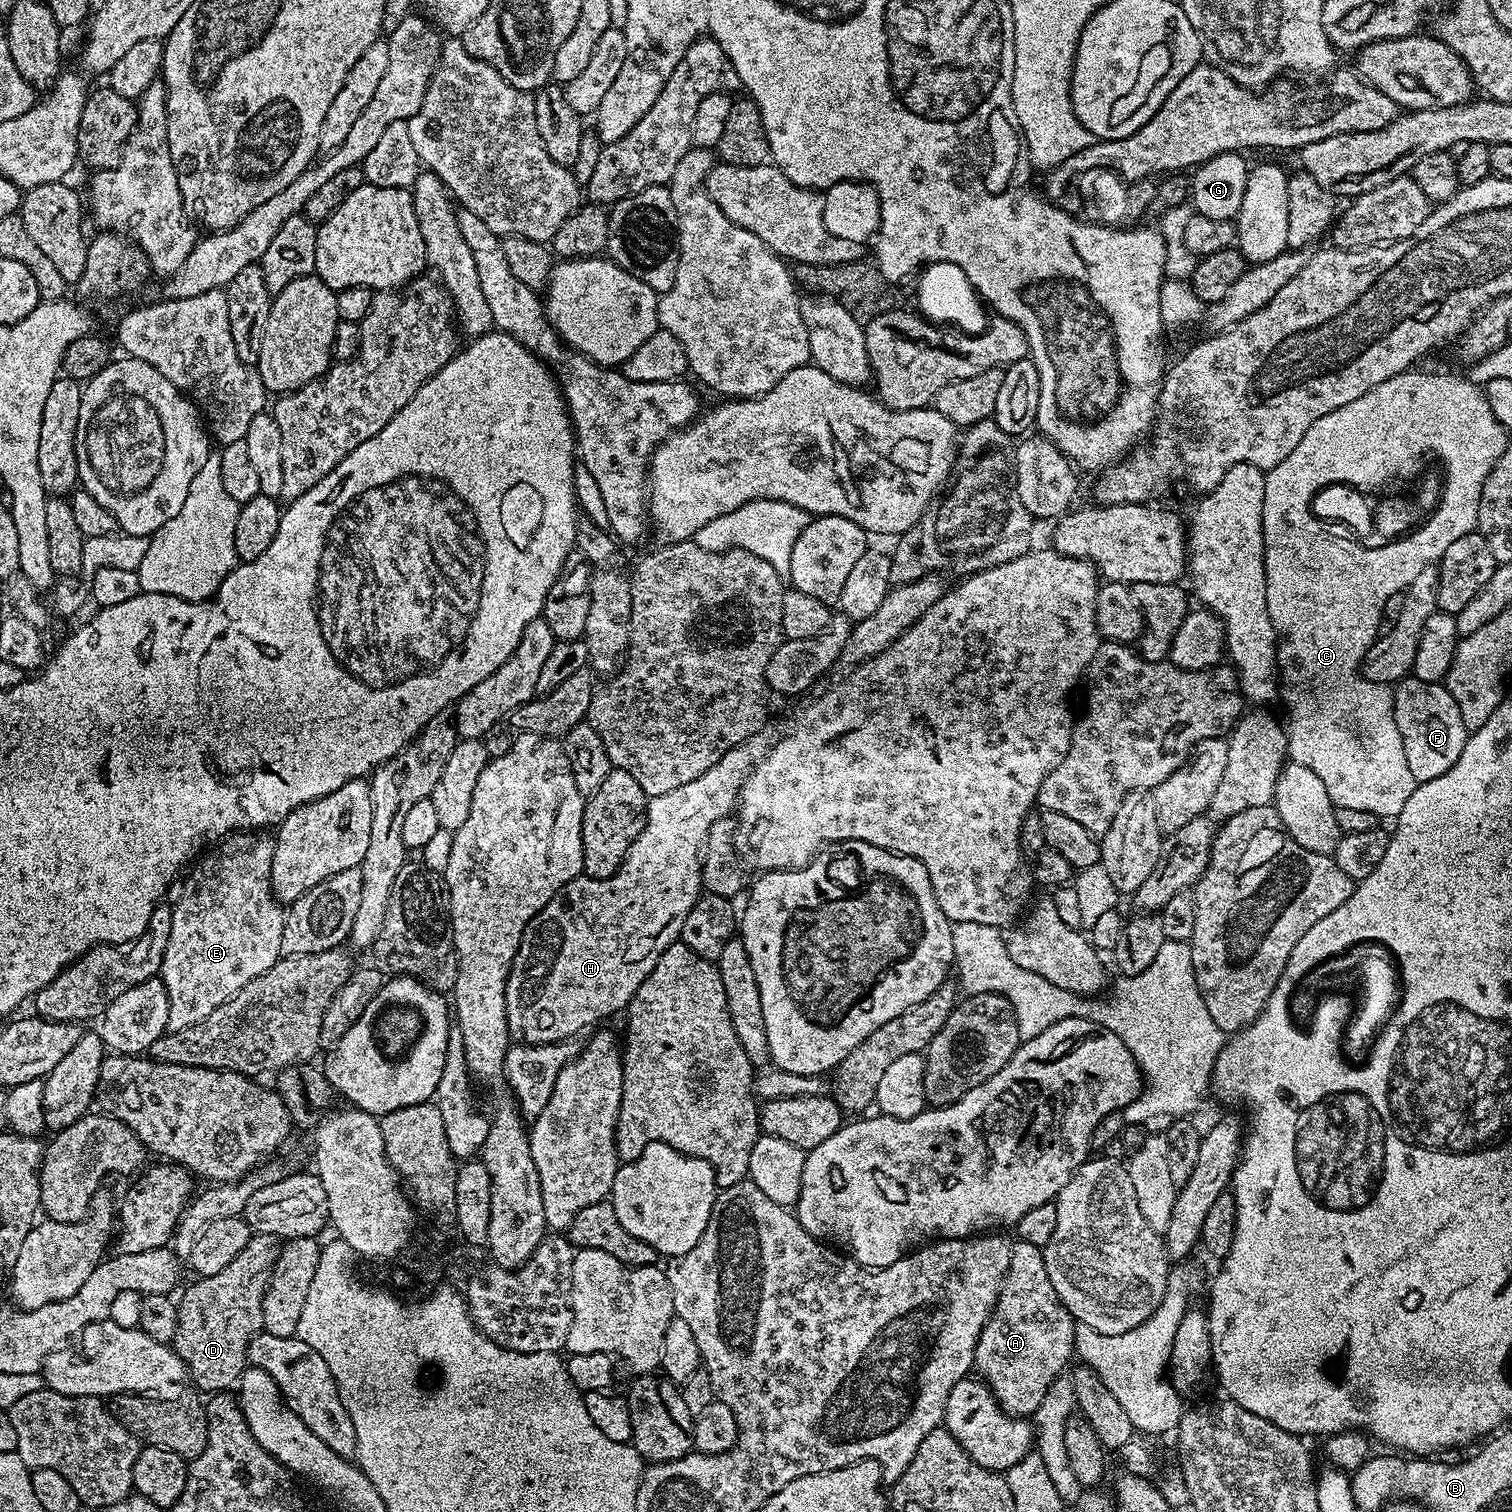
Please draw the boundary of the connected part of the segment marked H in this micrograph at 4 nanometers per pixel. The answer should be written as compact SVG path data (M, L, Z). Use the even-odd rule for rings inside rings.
M764 734L750 737L746 742L734 746L734 750L722 754L720 761L714 766L710 766L710 770L706 770L706 774L700 775L699 778L694 778L694 782L686 782L686 786L678 786L678 790L670 790L666 794L658 794L651 797L648 801L648 813L646 814L646 822L642 826L642 834L638 834L638 838L634 838L626 858L620 863L620 869L605 880L595 880L581 874L575 880L569 882L558 894L554 894L554 898L550 898L550 902L546 902L546 906L542 906L542 910L530 921L522 934L522 942L518 946L518 954L514 954L514 962L510 966L510 974L506 982L506 1018L508 1019L508 1034L513 1041L522 1044L559 1044L568 1042L573 1039L571 1036L578 1035L583 1028L589 1027L588 1029L591 1029L596 1026L591 1026L591 1024L596 1024L599 1020L604 1020L607 1016L614 1015L615 1012L623 1013L627 1009L628 1003L632 1001L634 994L638 990L638 986L642 986L642 982L648 977L650 970L654 970L658 958L662 958L662 954L671 944L680 940L682 922L686 922L686 914L690 914L690 910L702 895L700 865L708 835L719 820L729 819L735 813L744 779L751 774L752 769L760 763L760 759L768 752L770 740L767 740L766 737L767 735Z

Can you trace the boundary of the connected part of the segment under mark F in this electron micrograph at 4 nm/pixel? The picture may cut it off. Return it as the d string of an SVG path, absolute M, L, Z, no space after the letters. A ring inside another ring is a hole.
M1414 675L1397 681L1393 689L1393 708L1398 732L1402 735L1406 762L1417 783L1438 778L1461 757L1469 732L1463 725L1458 704L1445 685L1423 682Z

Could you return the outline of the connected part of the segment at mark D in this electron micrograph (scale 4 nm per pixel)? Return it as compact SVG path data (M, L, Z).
M254 1234L234 1257L234 1262L229 1262L219 1274L193 1279L193 1284L178 1296L178 1322L176 1333L170 1338L170 1347L182 1358L190 1380L204 1394L231 1389L243 1374L248 1364L250 1342L264 1327L262 1298L281 1247L281 1237Z

